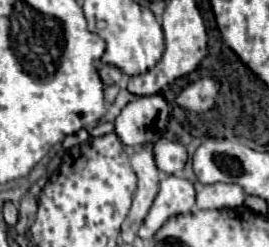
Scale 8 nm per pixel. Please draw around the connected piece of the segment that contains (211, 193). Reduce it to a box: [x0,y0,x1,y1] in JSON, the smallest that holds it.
[197,183,245,209]

